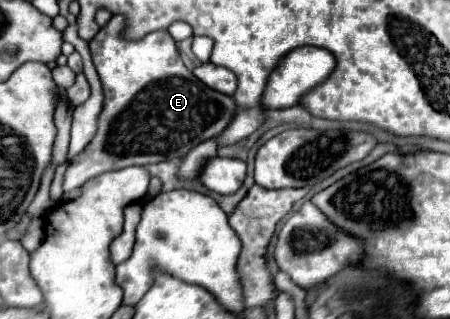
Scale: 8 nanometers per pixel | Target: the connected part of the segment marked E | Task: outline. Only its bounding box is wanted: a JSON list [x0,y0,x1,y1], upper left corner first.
[62,16,238,192]

